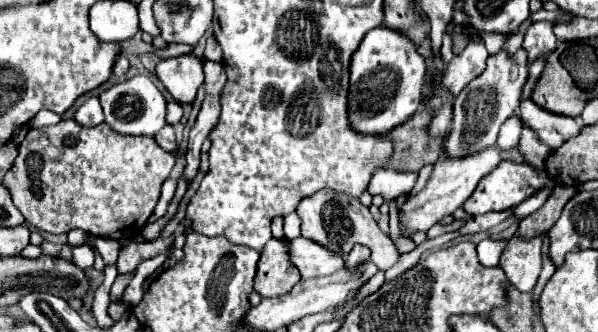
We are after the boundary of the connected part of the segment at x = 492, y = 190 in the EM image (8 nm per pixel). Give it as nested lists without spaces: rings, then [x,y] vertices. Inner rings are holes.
[[[501,160],[499,166],[493,172],[489,172],[487,176],[483,176],[483,180],[477,184],[475,192],[469,196],[469,200],[463,204],[463,208],[465,208],[465,212],[469,216],[479,216],[479,214],[493,212],[493,210],[499,212],[499,210],[505,210],[505,208],[521,204],[531,194],[535,194],[539,188],[543,188],[547,182],[549,182],[549,178],[545,174],[537,176],[525,164],[515,164],[515,162],[509,162],[509,160]]]

